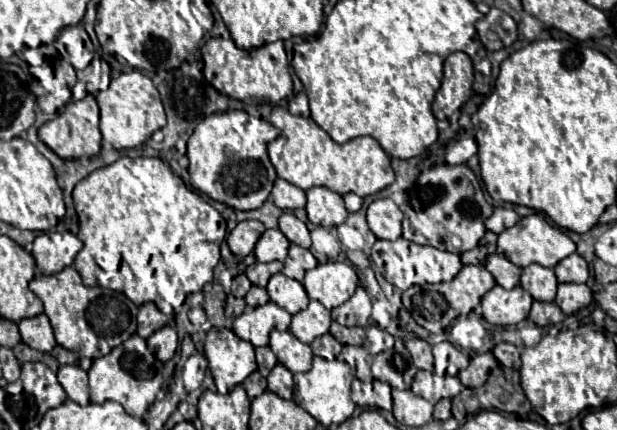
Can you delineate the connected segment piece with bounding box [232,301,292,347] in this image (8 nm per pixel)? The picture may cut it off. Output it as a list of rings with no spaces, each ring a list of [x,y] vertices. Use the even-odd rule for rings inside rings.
[[[268,301],[266,305],[244,311],[240,317],[236,317],[232,331],[240,339],[250,341],[254,347],[262,347],[262,345],[268,345],[268,335],[272,327],[278,331],[286,331],[290,325],[290,319],[292,315],[286,309]]]

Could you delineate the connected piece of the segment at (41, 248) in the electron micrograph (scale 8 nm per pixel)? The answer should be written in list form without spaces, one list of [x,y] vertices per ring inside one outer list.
[[[70,231],[42,233],[34,239],[32,255],[36,259],[38,269],[44,275],[54,275],[70,267],[80,249],[82,249],[82,241]]]

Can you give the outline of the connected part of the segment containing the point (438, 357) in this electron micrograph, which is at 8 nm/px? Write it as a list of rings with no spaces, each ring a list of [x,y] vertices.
[[[448,341],[434,345],[432,353],[434,353],[434,373],[440,377],[456,376],[469,365],[469,357]]]

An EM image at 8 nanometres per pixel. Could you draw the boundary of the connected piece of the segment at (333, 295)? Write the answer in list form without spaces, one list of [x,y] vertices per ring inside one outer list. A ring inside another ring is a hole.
[[[324,263],[310,269],[302,281],[310,299],[334,309],[348,301],[358,287],[356,271],[346,263]]]

